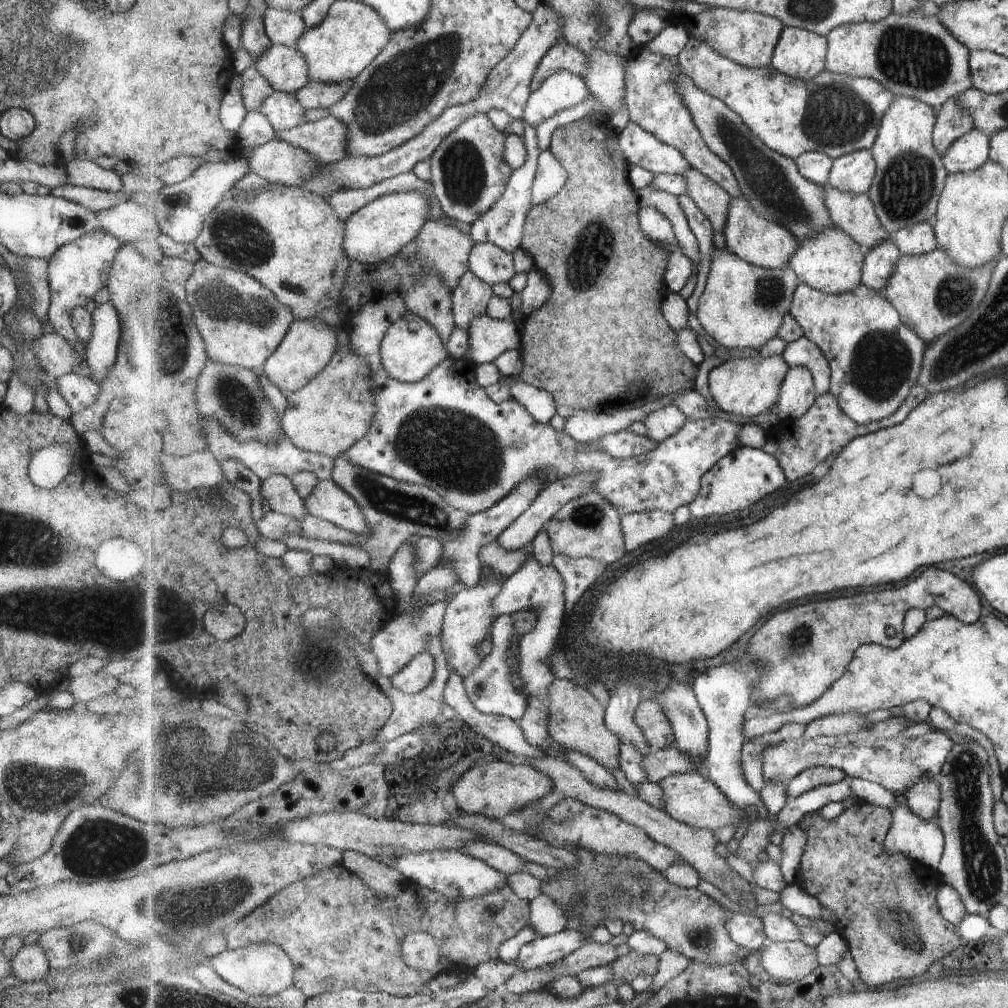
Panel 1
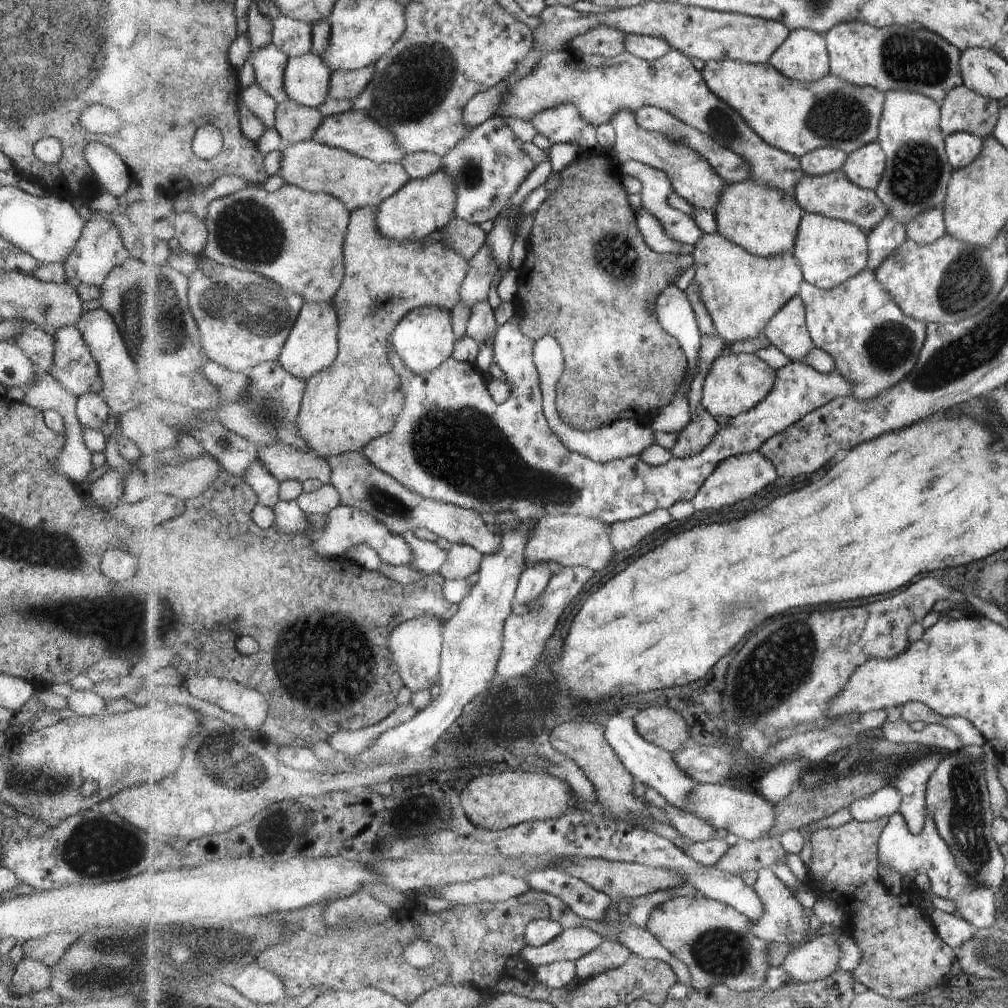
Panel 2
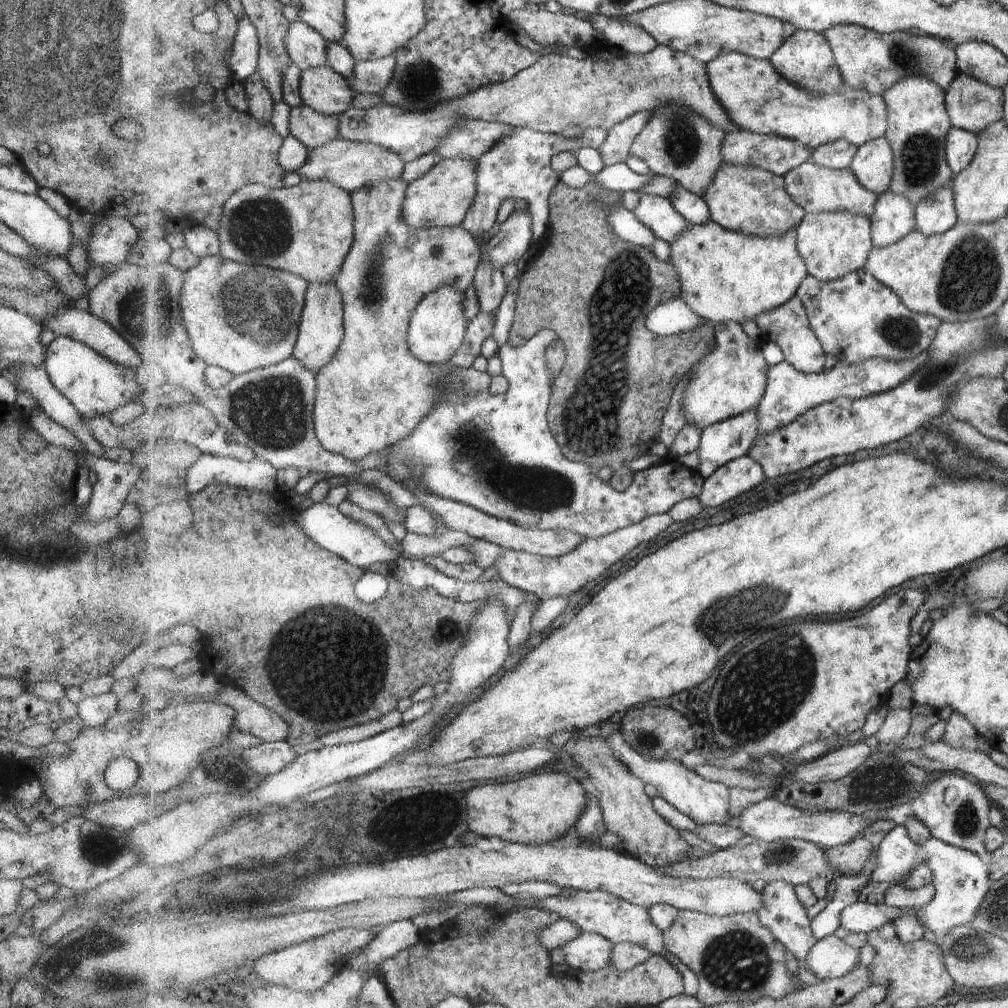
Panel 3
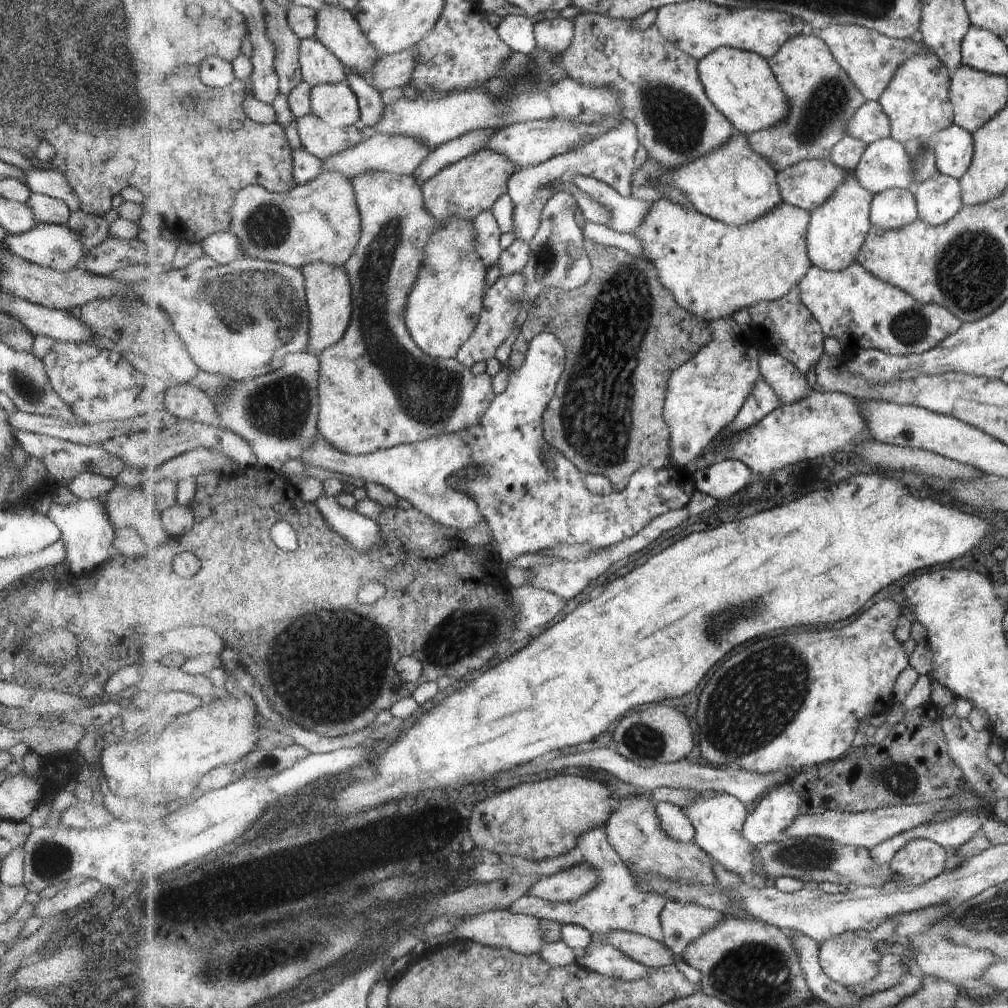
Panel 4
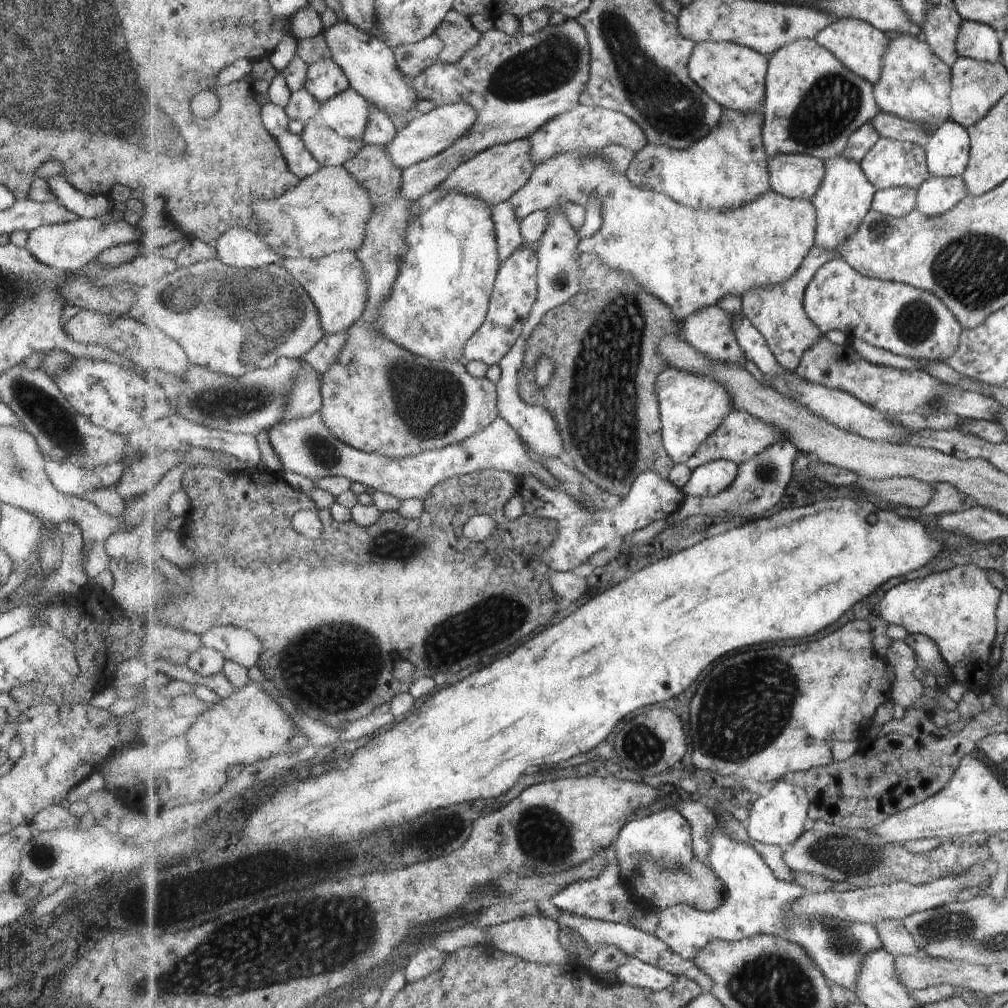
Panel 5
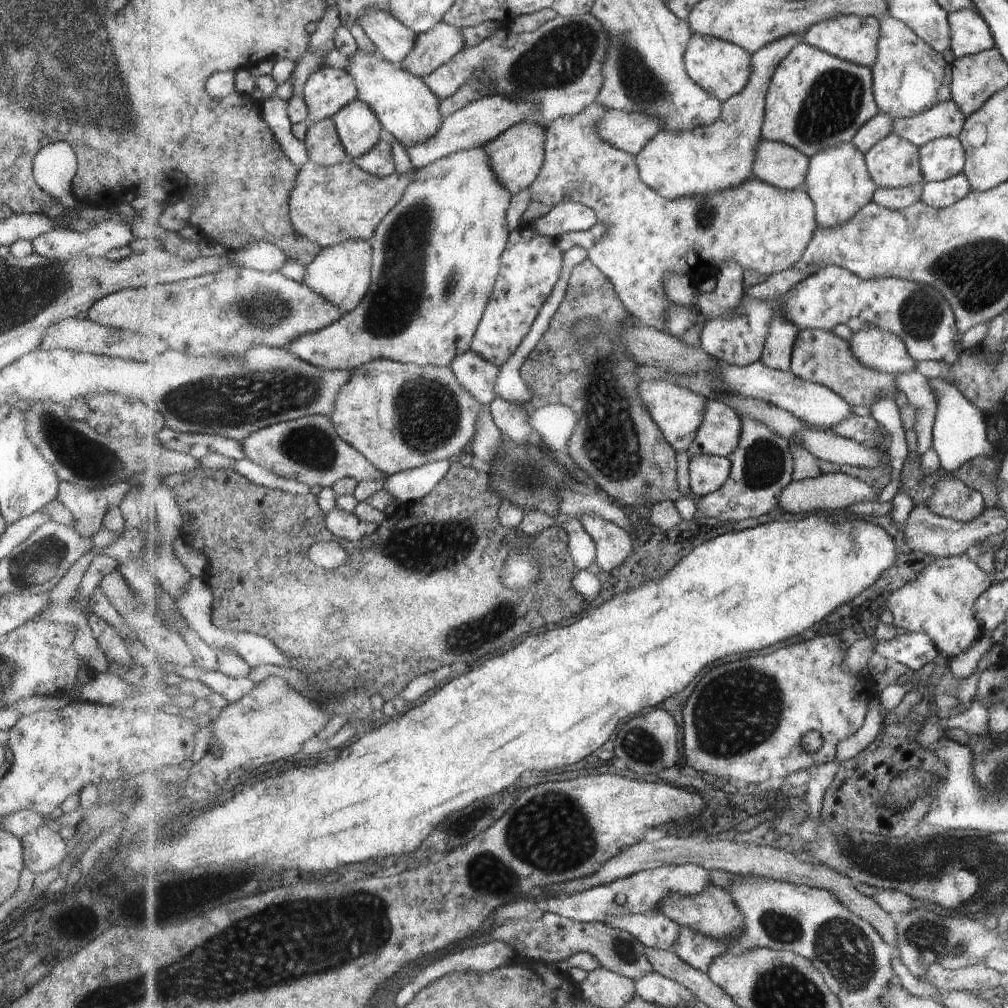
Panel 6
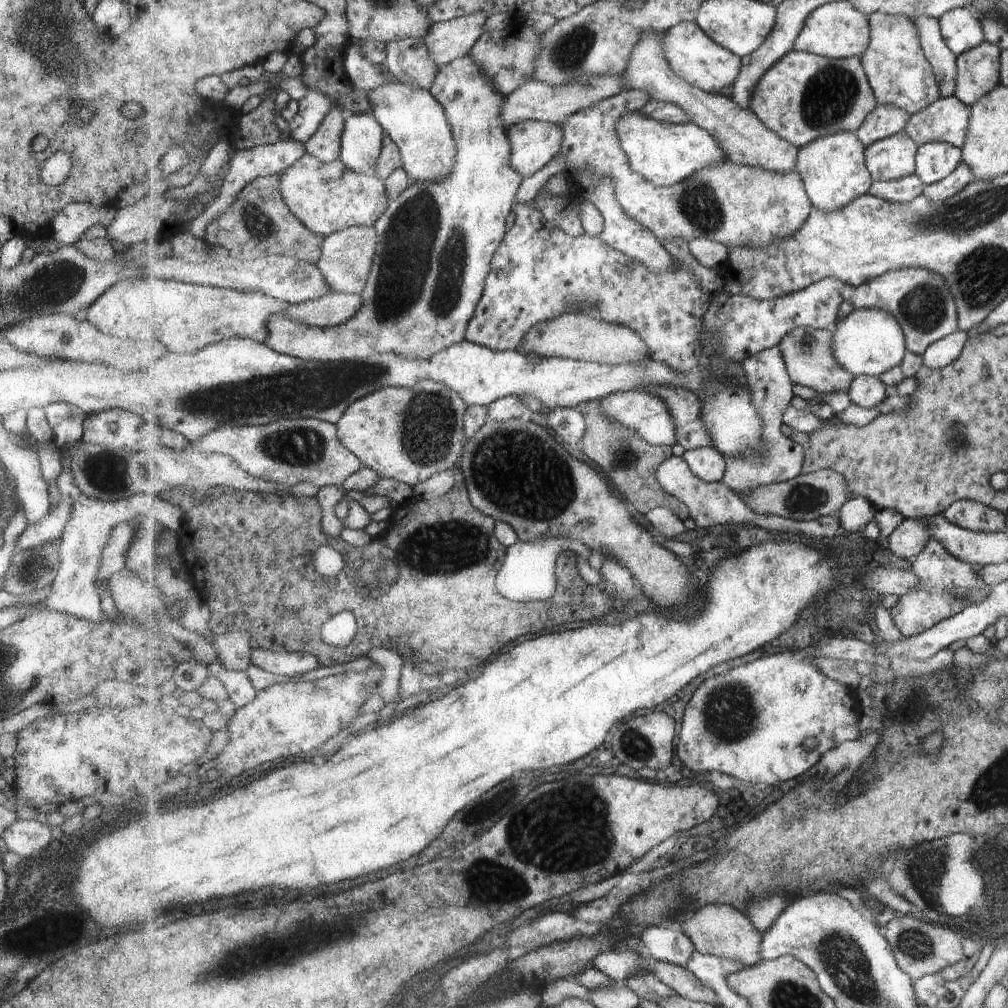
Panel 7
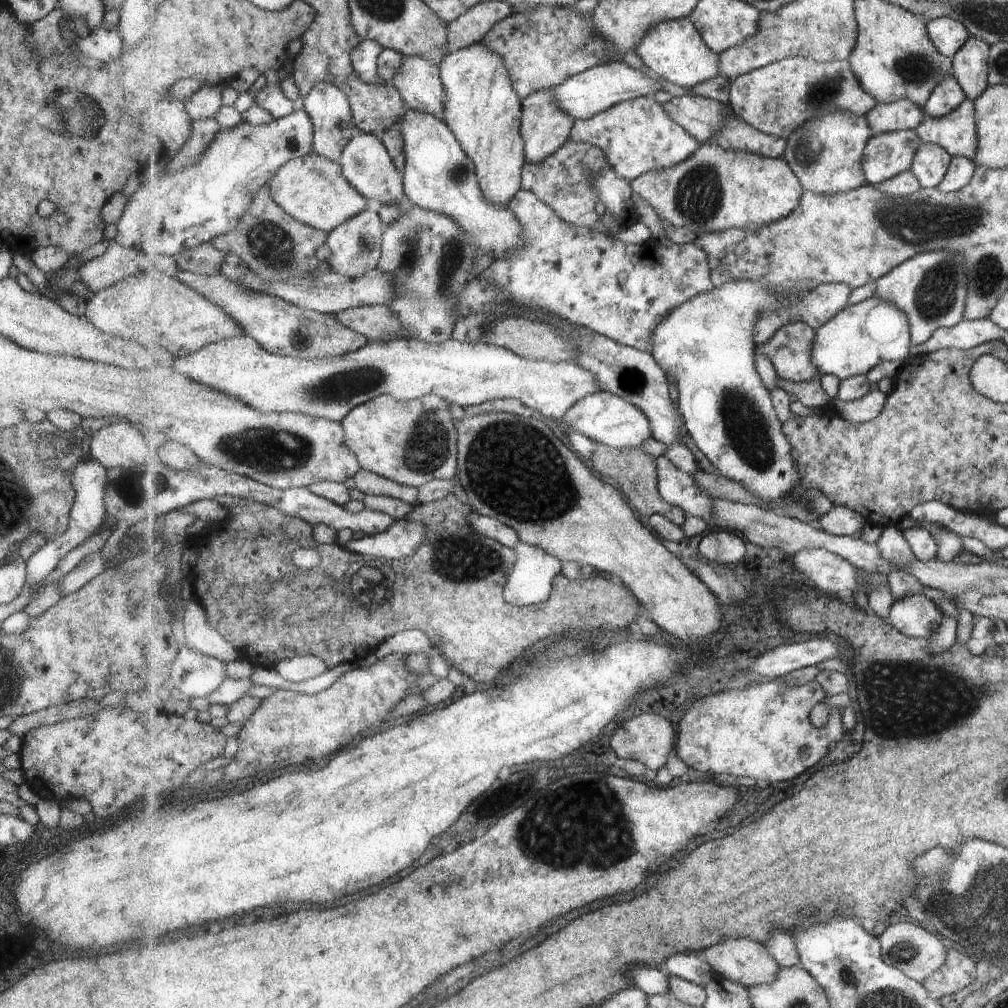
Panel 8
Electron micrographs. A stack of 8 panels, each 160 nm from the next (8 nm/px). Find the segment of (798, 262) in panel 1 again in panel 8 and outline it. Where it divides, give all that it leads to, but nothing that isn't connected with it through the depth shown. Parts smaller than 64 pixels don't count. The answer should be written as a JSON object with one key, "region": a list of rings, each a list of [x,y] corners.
{"region":[[[843,109],[829,111],[808,120],[788,136],[784,159],[792,165],[806,191],[834,195],[868,182],[862,164],[865,147],[872,138],[872,126],[866,116]]]}

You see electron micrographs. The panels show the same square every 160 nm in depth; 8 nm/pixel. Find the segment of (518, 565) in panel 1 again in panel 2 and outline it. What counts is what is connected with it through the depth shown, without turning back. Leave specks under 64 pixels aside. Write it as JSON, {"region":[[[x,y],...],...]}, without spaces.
{"region":[[[579,515],[546,516],[530,528],[525,549],[526,564],[556,562],[565,567],[585,567],[595,572],[603,570],[616,552],[610,539],[611,528],[604,521]]]}

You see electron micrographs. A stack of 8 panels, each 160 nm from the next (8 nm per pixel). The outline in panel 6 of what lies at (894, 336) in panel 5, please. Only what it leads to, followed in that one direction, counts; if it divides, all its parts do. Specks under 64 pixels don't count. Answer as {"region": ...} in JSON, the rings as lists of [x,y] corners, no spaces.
{"region":[[[828,265],[827,268],[820,269],[815,274],[805,278],[803,282],[797,284],[785,299],[787,306],[787,316],[791,322],[804,329],[821,329],[834,331],[837,326],[848,325],[854,332],[859,332],[863,328],[875,326],[883,328],[903,340],[912,358],[917,361],[939,360],[947,364],[955,364],[959,360],[962,349],[955,348],[953,336],[958,333],[956,320],[948,302],[944,300],[933,286],[919,284],[901,278],[881,278],[873,280],[862,280],[857,274],[852,274],[847,268],[841,266]]]}

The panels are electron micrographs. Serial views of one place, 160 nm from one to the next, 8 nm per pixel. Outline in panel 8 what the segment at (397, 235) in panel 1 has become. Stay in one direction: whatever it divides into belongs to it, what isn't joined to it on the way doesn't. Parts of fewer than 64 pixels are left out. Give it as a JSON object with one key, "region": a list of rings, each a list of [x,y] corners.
{"region":[[[543,89],[523,99],[522,127],[526,160],[538,163],[554,155],[570,139],[575,120],[556,103],[556,92]]]}

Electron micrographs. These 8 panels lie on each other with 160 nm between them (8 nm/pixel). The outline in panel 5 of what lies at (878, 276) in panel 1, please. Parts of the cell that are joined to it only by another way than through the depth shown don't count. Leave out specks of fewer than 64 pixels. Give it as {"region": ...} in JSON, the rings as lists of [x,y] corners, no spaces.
{"region":[[[899,187],[881,189],[876,192],[872,210],[885,216],[901,218],[917,209],[918,189]]]}

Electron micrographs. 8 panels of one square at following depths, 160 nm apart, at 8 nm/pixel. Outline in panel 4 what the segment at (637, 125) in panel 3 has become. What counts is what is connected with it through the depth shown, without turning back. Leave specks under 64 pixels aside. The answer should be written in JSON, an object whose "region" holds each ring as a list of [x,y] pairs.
{"region":[[[625,118],[621,126],[613,128],[607,134],[599,136],[591,144],[579,148],[577,152],[555,156],[552,160],[547,160],[545,164],[539,166],[527,166],[518,169],[511,181],[508,183],[508,194],[515,206],[513,236],[514,240],[523,240],[530,244],[533,242],[542,224],[543,210],[546,203],[557,193],[557,186],[572,182],[575,176],[585,176],[611,186],[622,198],[633,198],[632,181],[635,173],[635,154],[639,148],[638,127],[635,122]]]}

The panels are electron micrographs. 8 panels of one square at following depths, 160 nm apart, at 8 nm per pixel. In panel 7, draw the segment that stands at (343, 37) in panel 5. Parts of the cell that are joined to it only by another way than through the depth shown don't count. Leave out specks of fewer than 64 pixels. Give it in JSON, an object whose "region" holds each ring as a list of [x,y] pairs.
{"region":[[[395,80],[368,93],[374,117],[400,148],[404,162],[403,167],[384,180],[390,202],[413,184],[448,179],[456,167],[458,148],[445,109],[432,92]]]}

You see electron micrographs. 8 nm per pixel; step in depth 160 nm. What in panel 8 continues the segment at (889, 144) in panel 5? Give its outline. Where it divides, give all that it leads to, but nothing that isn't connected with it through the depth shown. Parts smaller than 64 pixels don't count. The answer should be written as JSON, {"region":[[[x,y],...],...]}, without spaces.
{"region":[[[911,129],[873,135],[865,147],[862,164],[868,183],[878,185],[911,171],[922,143]]]}

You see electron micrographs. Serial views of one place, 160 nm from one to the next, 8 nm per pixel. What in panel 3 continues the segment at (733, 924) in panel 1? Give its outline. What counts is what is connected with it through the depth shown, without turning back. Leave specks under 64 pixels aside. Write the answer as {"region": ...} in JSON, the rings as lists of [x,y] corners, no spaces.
{"region":[[[777,880],[765,884],[761,891],[765,901],[764,908],[757,914],[761,922],[772,930],[772,933],[780,940],[788,952],[796,957],[798,961],[798,979],[802,986],[813,986],[821,982],[820,978],[809,968],[808,956],[811,949],[817,944],[818,938],[812,929],[812,920],[807,916],[805,906],[799,902],[797,892],[790,883]]]}

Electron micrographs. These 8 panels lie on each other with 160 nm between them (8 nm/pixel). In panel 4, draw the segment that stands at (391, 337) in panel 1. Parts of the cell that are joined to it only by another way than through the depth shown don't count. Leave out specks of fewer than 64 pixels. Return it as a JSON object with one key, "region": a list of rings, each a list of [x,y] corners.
{"region":[[[453,218],[453,220],[445,220],[441,223],[441,228],[437,228],[437,232],[431,236],[427,248],[425,248],[425,268],[419,275],[419,280],[409,296],[407,308],[405,308],[405,324],[413,341],[421,348],[422,352],[428,354],[437,360],[456,359],[458,352],[471,339],[477,329],[481,310],[483,310],[483,302],[485,299],[485,276],[487,276],[487,268],[481,260],[481,256],[477,254],[475,248],[475,238],[477,238],[477,230],[473,228],[472,220],[465,218]]]}

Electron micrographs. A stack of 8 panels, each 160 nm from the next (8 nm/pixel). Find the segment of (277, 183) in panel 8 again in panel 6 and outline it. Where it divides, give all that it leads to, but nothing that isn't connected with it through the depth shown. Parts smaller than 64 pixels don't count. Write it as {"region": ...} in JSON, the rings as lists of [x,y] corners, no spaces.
{"region":[[[310,161],[303,166],[289,202],[289,218],[293,228],[322,249],[343,244],[347,240],[365,240],[371,242],[379,224],[400,204],[405,190],[419,169],[407,174],[395,174],[387,178],[373,176],[361,170],[355,162],[333,167],[325,167]]]}

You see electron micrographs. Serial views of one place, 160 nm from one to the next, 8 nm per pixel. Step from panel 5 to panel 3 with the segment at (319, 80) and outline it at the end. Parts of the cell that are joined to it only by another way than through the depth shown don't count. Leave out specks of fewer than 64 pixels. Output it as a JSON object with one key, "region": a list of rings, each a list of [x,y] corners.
{"region":[[[293,22],[285,36],[287,54],[301,71],[328,64],[327,41],[305,22]]]}

